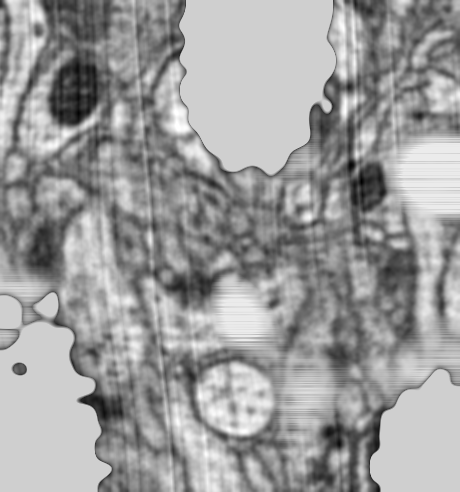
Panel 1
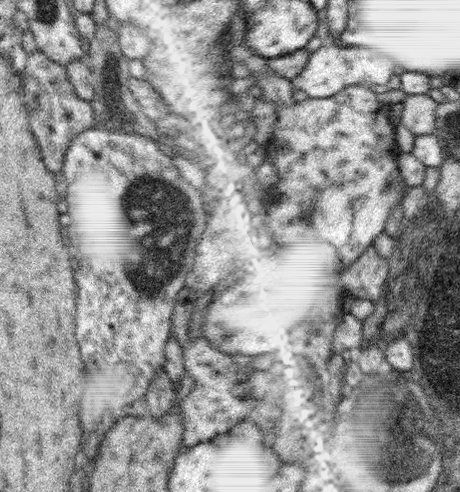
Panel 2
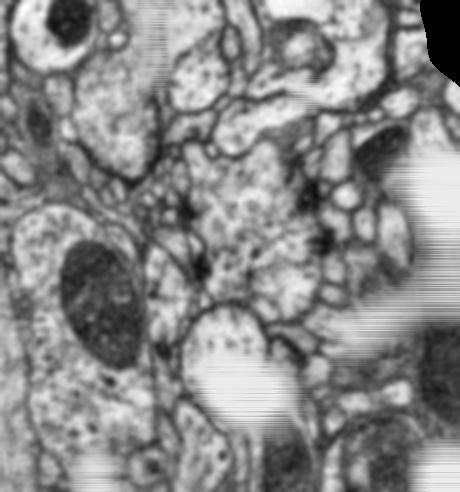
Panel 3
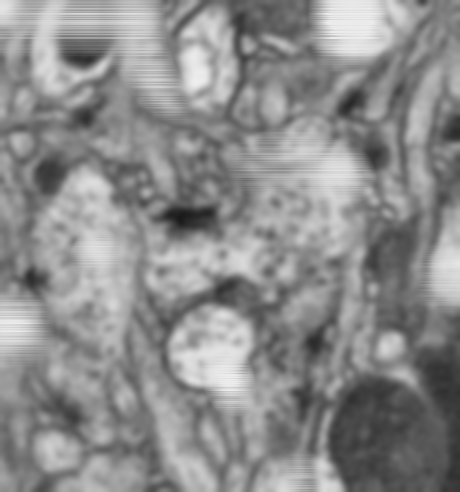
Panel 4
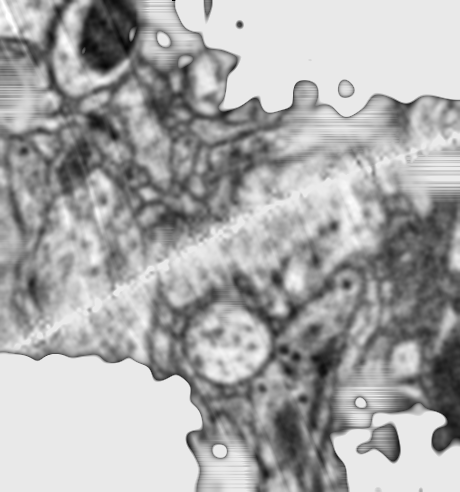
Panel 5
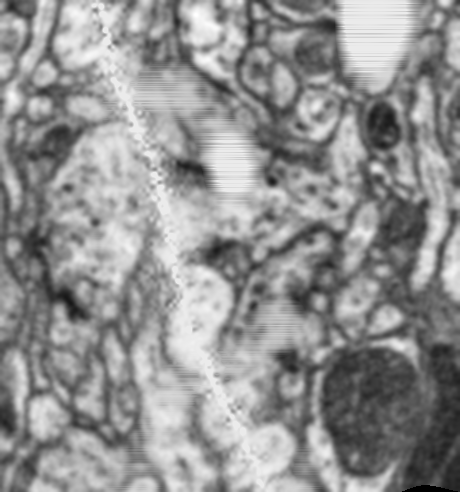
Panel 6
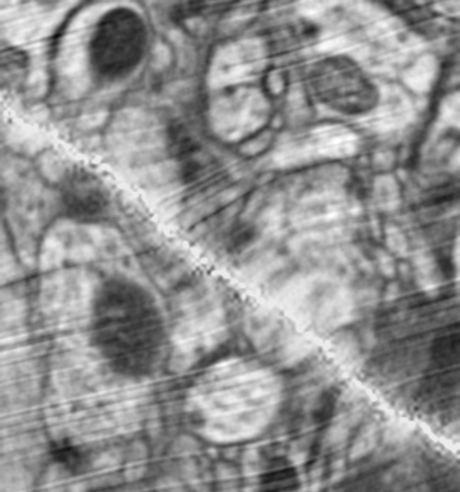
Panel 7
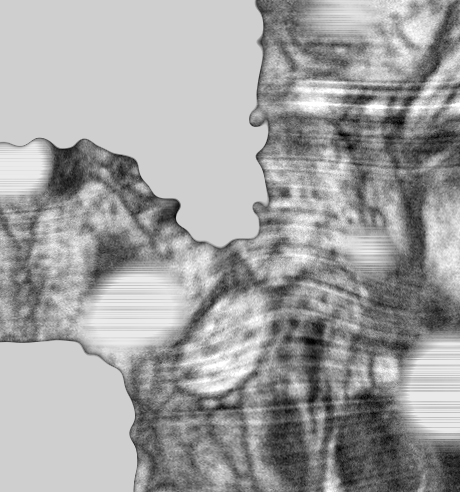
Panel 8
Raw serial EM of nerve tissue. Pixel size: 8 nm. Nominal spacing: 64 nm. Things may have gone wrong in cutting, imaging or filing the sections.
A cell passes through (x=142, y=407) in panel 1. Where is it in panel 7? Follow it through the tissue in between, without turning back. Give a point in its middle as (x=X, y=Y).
(x=137, y=463)

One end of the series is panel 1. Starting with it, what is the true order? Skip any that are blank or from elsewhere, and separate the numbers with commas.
1, 6, 4, 5, 8, 7, 2, 3

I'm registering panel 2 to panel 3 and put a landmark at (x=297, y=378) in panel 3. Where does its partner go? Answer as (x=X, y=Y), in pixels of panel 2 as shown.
(x=334, y=334)

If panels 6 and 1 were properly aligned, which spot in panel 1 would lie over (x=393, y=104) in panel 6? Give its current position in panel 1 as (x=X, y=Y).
(x=379, y=162)

